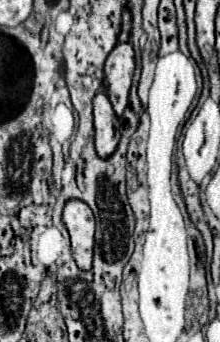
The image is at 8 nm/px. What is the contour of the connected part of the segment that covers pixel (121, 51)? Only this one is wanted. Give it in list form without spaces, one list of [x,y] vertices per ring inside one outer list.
[[[117,44],[105,62],[105,92],[113,104],[115,114],[121,118],[123,110],[129,106],[129,88],[135,70],[131,44]]]

